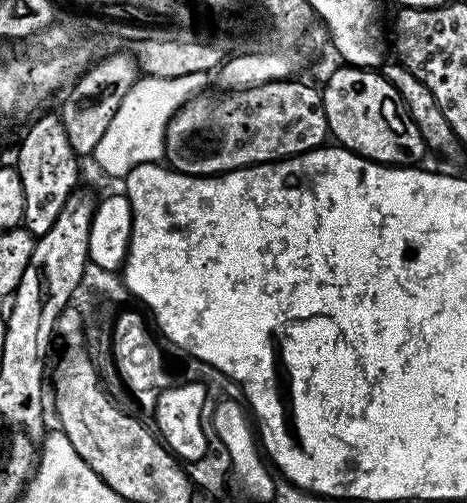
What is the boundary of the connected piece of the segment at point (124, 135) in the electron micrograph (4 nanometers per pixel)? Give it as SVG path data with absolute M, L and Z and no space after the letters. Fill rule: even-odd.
M200 76L138 78L118 106L108 129L100 132L93 155L98 165L109 175L124 178L139 164L158 162L164 156L165 131L172 116L191 96L196 94Z

